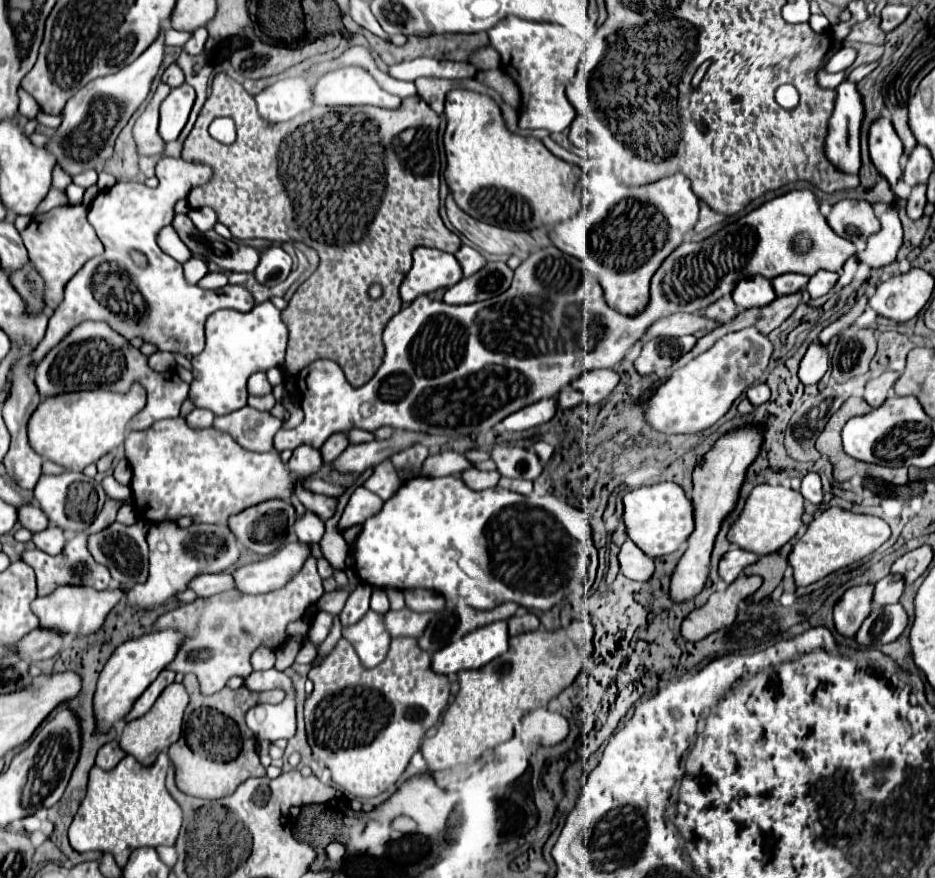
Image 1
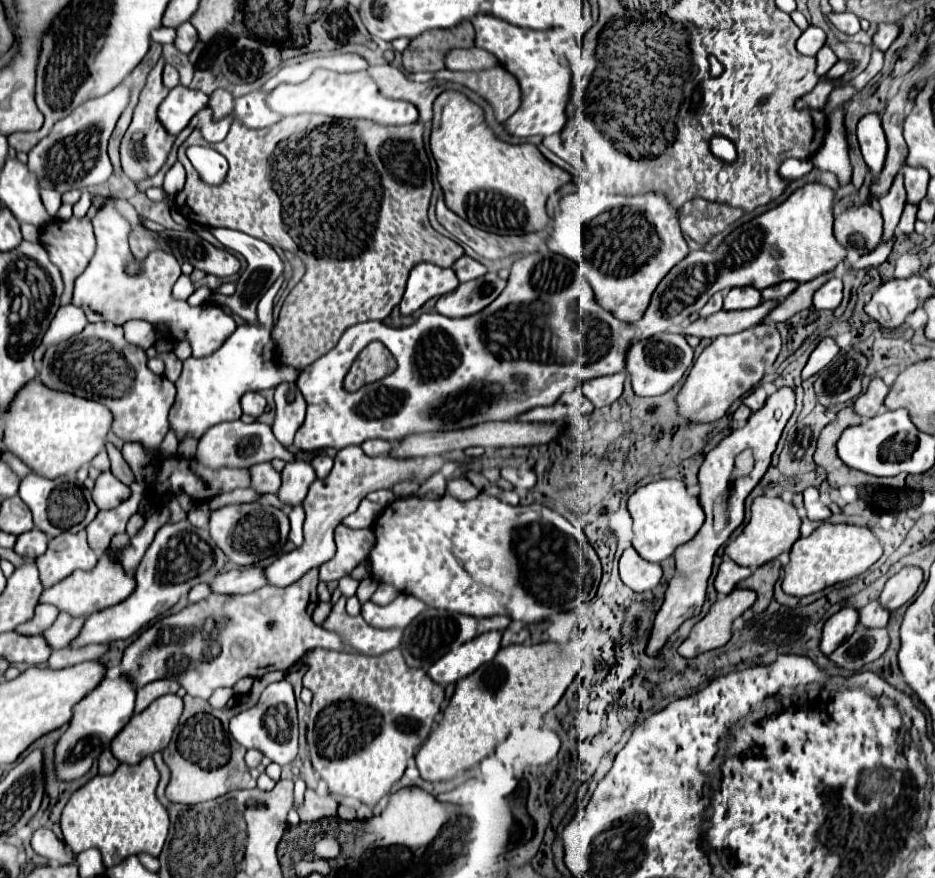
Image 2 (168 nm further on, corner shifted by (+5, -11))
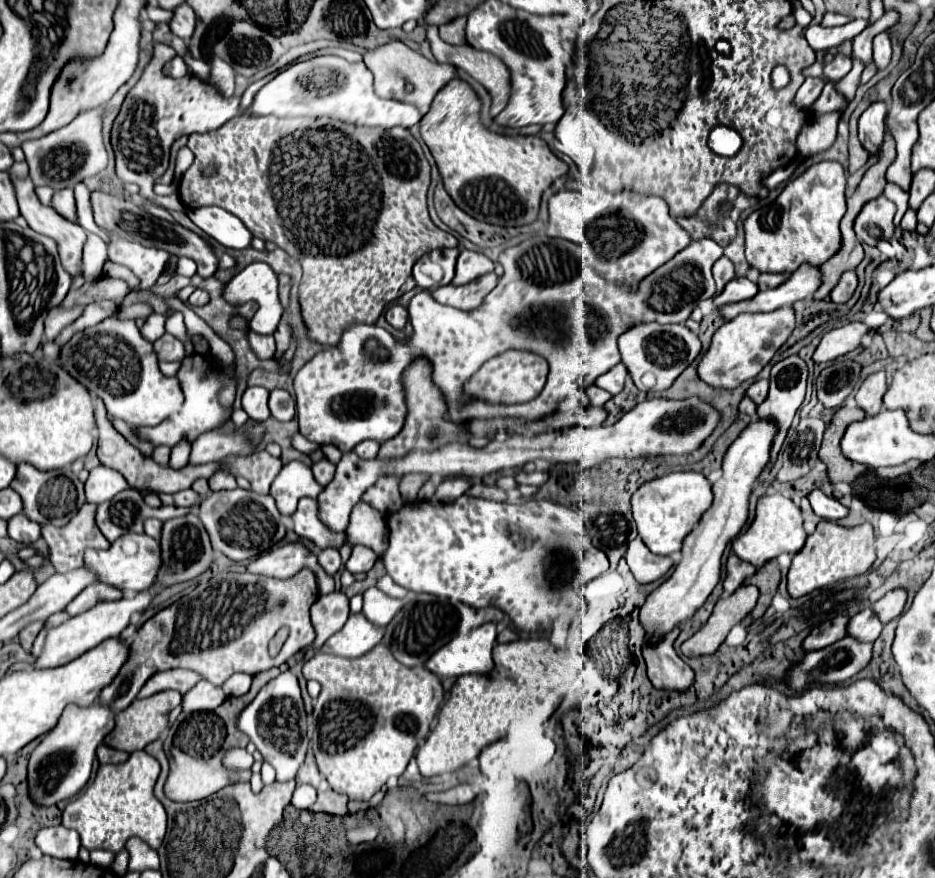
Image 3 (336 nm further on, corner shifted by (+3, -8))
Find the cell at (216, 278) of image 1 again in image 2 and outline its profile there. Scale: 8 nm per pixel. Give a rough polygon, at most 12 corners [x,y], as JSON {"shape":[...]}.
{"shape":[[206,285],[188,297],[190,305],[202,305],[212,297],[212,289]]}

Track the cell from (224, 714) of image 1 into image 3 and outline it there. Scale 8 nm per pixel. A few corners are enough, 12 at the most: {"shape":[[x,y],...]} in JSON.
{"shape":[[278,668],[254,675],[240,698],[212,712],[180,714],[164,794],[208,798],[234,780],[222,768],[248,736],[236,718]]}

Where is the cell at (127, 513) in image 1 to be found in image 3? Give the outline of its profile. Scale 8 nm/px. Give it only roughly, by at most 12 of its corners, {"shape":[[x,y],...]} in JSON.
{"shape":[[124,534],[108,550],[86,550],[100,582],[124,592],[154,586],[160,544]]}

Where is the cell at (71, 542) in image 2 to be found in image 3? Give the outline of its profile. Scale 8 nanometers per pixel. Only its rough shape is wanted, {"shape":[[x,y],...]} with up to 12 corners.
{"shape":[[86,502],[66,526],[42,526],[56,572],[80,568],[86,548],[110,548]]}

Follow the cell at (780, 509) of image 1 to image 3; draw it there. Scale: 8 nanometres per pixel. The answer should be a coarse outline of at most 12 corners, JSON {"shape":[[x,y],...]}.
{"shape":[[762,496],[750,528],[732,540],[760,568],[806,542],[800,508]]}

